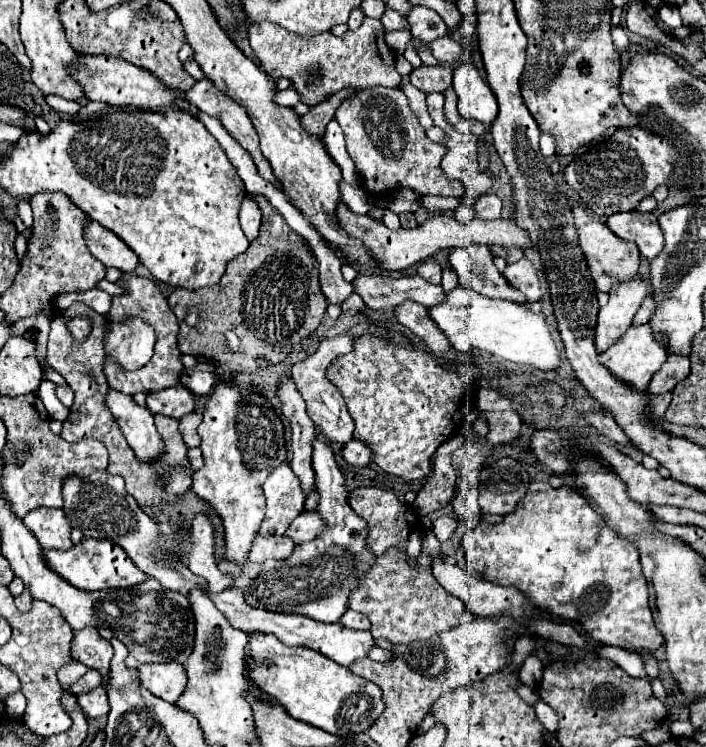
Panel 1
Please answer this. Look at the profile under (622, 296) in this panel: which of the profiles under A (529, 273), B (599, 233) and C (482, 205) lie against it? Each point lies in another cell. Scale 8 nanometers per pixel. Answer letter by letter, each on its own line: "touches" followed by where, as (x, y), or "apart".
A: apart
B: touches (622, 281)
C: apart

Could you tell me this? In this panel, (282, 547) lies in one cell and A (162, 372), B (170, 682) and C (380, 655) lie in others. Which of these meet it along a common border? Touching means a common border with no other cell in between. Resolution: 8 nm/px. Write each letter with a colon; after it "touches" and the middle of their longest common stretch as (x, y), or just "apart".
A: apart
B: apart
C: apart

